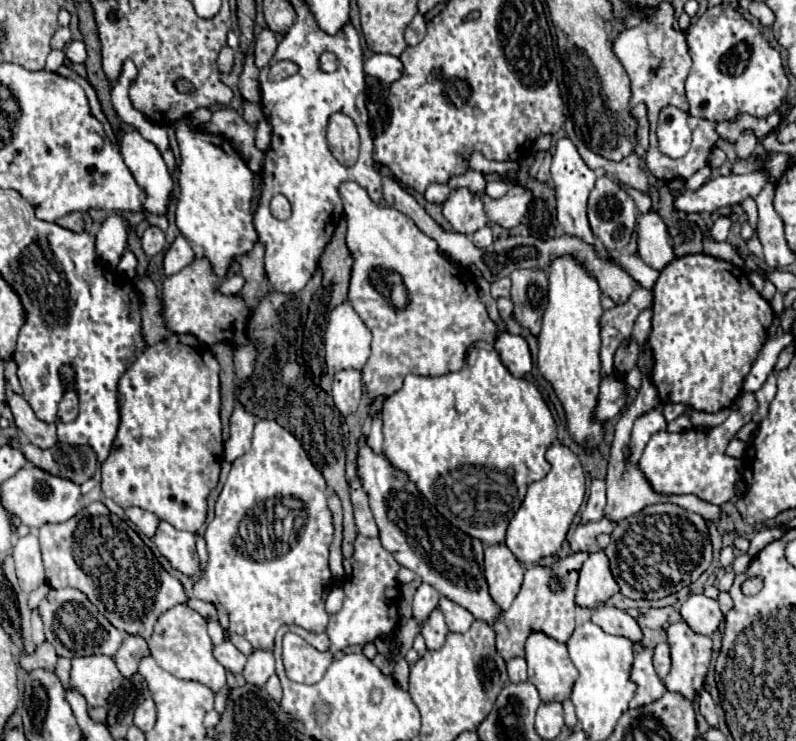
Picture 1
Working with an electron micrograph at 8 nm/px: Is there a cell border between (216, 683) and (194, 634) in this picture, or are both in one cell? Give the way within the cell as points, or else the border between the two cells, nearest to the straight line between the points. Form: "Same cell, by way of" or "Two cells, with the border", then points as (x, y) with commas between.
Same cell, by way of (206, 658)

